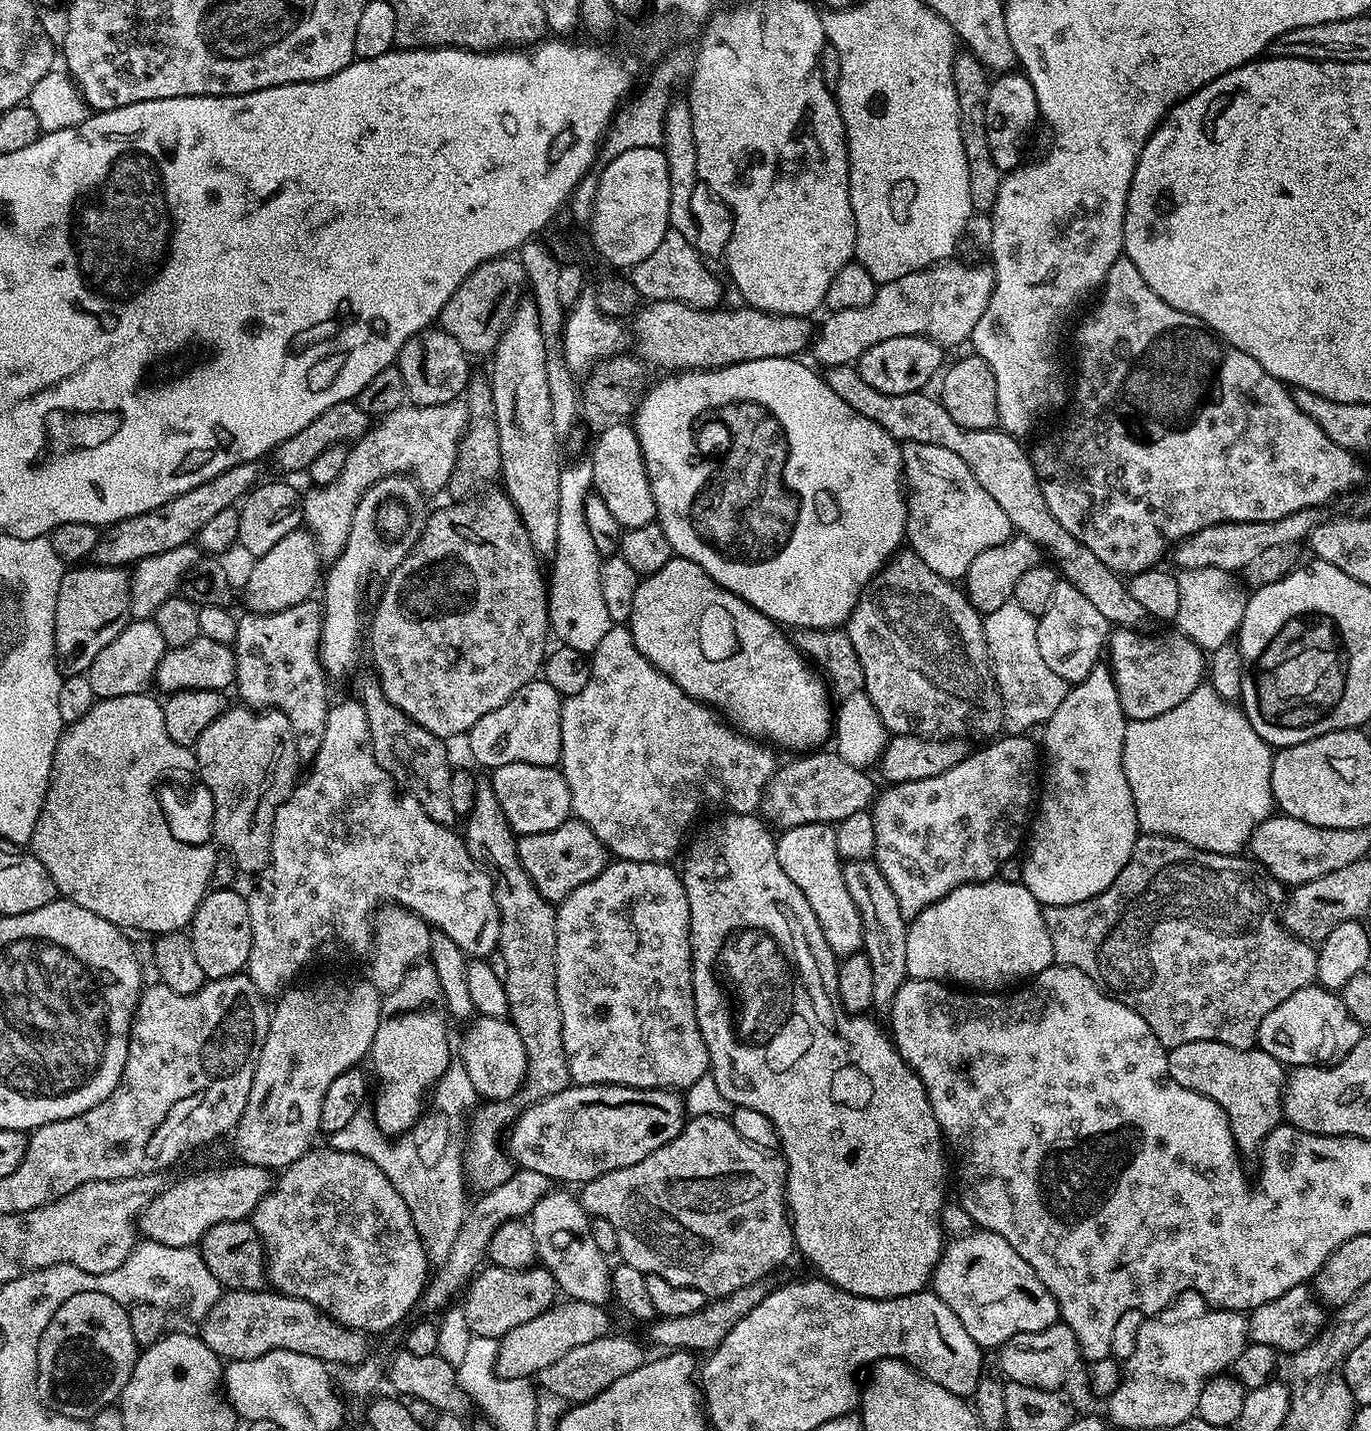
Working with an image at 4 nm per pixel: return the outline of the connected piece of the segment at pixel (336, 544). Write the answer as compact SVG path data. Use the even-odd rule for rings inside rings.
M463 399L438 406L417 406L408 402L373 423L368 433L347 449L346 464L338 478L324 487L313 487L313 492L303 493L303 523L316 539L321 561L331 562L339 558L362 494L382 478L411 473L423 487L425 484L428 488L447 489L456 470L460 440L467 426L468 406Z

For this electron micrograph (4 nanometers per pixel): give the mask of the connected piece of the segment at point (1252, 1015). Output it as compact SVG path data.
M1147 834L1137 835L1134 842L1134 850L1130 854L1130 862L1126 862L1126 866L1122 866L1122 874L1118 874L1118 878L1114 878L1114 882L1106 890L1102 890L1102 894L1098 894L1094 898L1090 898L1086 902L1078 902L1070 906L1047 906L1044 908L1044 924L1048 927L1050 934L1050 942L1052 943L1052 954L1057 965L1065 968L1077 968L1082 970L1082 974L1089 976L1098 987L1103 988L1108 995L1112 996L1118 1002L1122 1002L1126 1006L1130 1006L1130 1010L1134 1010L1134 1014L1138 1014L1146 1022L1146 1026L1150 1026L1150 1030L1154 1030L1154 1038L1158 1038L1158 1042L1167 1050L1174 1046L1182 1046L1182 1042L1202 1042L1203 1040L1217 1040L1218 1042L1226 1042L1226 1046L1234 1046L1235 1048L1250 1048L1257 1043L1256 1035L1262 1026L1262 1018L1266 1018L1266 1014L1270 1014L1270 1010L1274 1010L1274 1006L1278 1006L1282 1002L1286 1002L1286 998L1290 998L1290 994L1294 994L1298 990L1309 987L1316 980L1316 954L1317 949L1313 947L1307 940L1299 940L1293 936L1287 928L1284 927L1281 916L1284 901L1286 899L1285 885L1278 883L1272 875L1269 874L1262 865L1256 863L1255 860L1244 854L1235 856L1227 856L1226 854L1214 854L1206 850L1198 850L1194 846L1190 846L1181 840L1175 840L1172 836L1149 836Z

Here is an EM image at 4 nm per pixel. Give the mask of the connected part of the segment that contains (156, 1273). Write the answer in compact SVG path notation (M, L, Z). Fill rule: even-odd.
M141 1239L135 1248L140 1251L138 1272L146 1282L146 1302L165 1310L184 1308L188 1304L189 1314L194 1321L200 1322L209 1310L209 1305L219 1299L222 1286L214 1278L214 1274L210 1274L208 1263L200 1257L199 1251L195 1247L162 1246L146 1239Z

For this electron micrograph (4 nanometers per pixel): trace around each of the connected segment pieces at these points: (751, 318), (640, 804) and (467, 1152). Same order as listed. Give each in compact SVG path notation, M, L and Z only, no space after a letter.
M653 300L651 302L645 303L643 306L645 307L644 309L641 310L640 308L639 311L635 313L635 316L636 315L637 316L636 316L636 321L634 321L632 324L632 328L630 324L630 332L631 332L631 335L634 337L634 344L636 340L637 350L635 349L635 351L638 353L639 359L641 361L647 362L649 365L651 365L650 363L657 364L657 366L660 368L668 368L664 370L707 370L709 368L722 368L724 367L725 364L737 364L738 362L746 362L747 360L757 360L758 358L782 358L783 356L790 356L790 357L796 358L801 355L800 351L802 351L803 348L805 351L805 349L807 349L809 345L811 345L814 339L814 324L811 324L813 321L809 319L809 317L807 316L775 316L773 312L763 312L762 310L758 310L757 308L750 308L747 306L739 306L740 308L724 308L725 306L720 306L720 307L717 307L715 310L709 310L706 308L693 308L691 304L682 304L677 300Z
M614 626L606 630L602 642L590 653L590 678L578 694L567 697L560 705L560 729L562 730L562 750L558 765L563 772L566 782L570 786L570 802L572 803L572 816L581 820L604 843L605 848L613 857L634 862L658 862L659 864L671 861L676 851L681 851L686 837L689 835L688 827L696 820L696 815L703 810L704 804L725 804L728 812L755 813L763 798L764 788L768 780L775 775L778 761L771 747L767 743L757 742L751 736L732 727L727 720L721 718L709 705L701 704L692 696L686 695L676 683L666 674L662 674L643 656L634 646L631 627Z
M477 779L474 806L469 810L463 824L462 835L468 853L492 879L500 915L498 956L504 959L502 979L508 1003L507 1019L515 1024L522 1038L522 1046L526 1046L528 1059L528 1074L524 1077L524 1085L519 1092L510 1100L481 1103L468 1124L468 1145L462 1148L464 1179L472 1188L477 1188L477 1193L483 1194L491 1188L502 1186L502 1182L506 1182L506 1178L513 1174L513 1161L502 1143L506 1129L529 1104L537 1104L547 1096L558 1094L563 1088L569 1087L570 1077L562 1042L562 1014L558 1006L554 966L556 908L546 898L542 898L542 894L538 894L530 874L526 874L526 870L520 865L516 853L517 837L509 828L502 808L498 806L491 779Z

